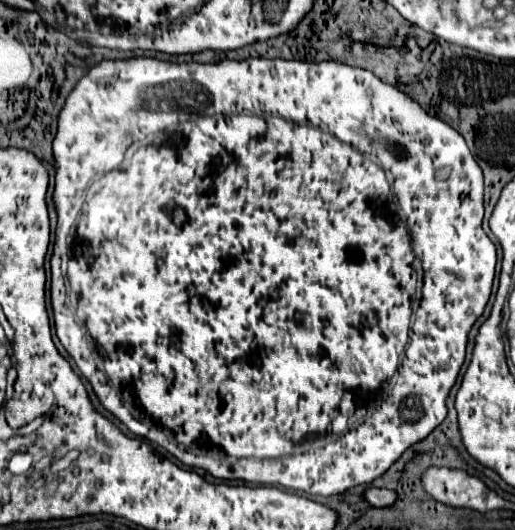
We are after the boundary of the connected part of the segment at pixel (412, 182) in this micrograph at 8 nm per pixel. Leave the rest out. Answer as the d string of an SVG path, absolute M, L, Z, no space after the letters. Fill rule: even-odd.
M153 57L107 59L91 67L77 81L57 121L59 129L53 141L57 169L53 203L58 221L50 261L55 331L61 345L91 383L99 403L133 435L165 447L183 465L205 469L217 479L273 485L309 496L329 497L371 483L383 475L411 445L423 441L445 419L445 399L465 361L467 335L483 315L495 275L495 245L481 229L483 173L465 139L453 127L429 115L417 101L397 87L383 83L367 69L337 61L311 63L251 57L219 63L169 63ZM227 109L255 109L255 113L227 113ZM283 109L307 109L307 113L283 113ZM207 141L231 141L231 145L207 145ZM443 165L453 169L451 177L437 181L435 171ZM419 233L451 233L451 237L419 237ZM411 239L415 241L415 253L423 261L425 285L415 325L411 325L411 345L407 345L411 289L416 289L418 282L414 267L418 257L413 253ZM68 251L62 273L61 252ZM287 455L289 461L271 459Z

